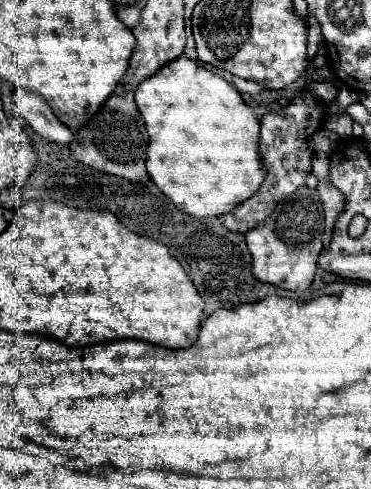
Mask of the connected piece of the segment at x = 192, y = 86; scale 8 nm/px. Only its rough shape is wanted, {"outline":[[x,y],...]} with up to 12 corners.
{"outline":[[181,55],[137,85],[147,173],[183,213],[263,183],[257,115]]}

